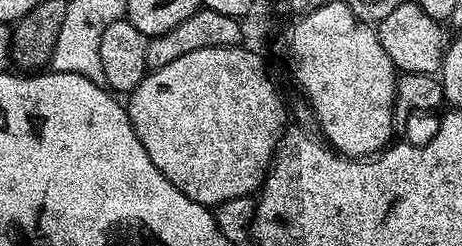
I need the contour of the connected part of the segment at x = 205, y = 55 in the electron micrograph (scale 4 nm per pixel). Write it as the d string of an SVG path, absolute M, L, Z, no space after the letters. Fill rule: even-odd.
M241 44L224 48L200 48L196 52L179 56L176 60L172 60L172 64L164 64L164 68L150 70L144 76L144 80L140 80L140 84L130 91L128 101L125 103L128 116L132 120L132 128L136 136L140 136L140 144L144 144L144 152L148 152L148 160L152 160L152 164L156 164L156 168L160 168L160 172L164 172L164 176L172 180L175 188L184 192L184 196L196 200L207 208L215 208L221 202L236 200L237 197L251 197L261 187L266 172L270 169L270 163L274 161L274 150L284 133L282 98L274 91L274 82L270 79L269 72L262 67L262 60L264 60L262 54L253 54Z

